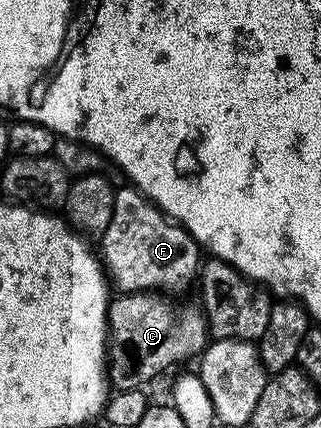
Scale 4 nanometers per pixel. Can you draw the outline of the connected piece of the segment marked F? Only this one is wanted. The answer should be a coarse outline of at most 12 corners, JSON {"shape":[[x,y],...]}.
{"shape":[[130,184],[101,239],[119,292],[196,281],[201,247]]}

